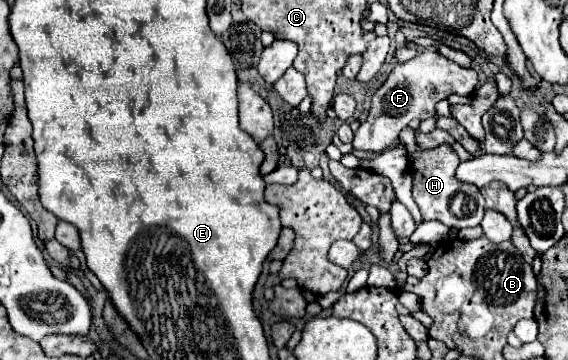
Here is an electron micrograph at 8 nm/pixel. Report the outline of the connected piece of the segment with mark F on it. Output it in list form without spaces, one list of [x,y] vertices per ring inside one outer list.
[[[424,50],[408,62],[398,62],[390,72],[390,76],[386,78],[386,82],[374,92],[368,118],[360,124],[360,128],[354,134],[354,142],[352,142],[354,150],[366,150],[378,154],[398,142],[398,132],[404,130],[410,124],[410,120],[436,118],[438,128],[450,132],[456,138],[456,142],[460,142],[470,154],[474,154],[480,148],[480,142],[476,142],[476,138],[466,134],[464,126],[460,126],[456,120],[438,116],[436,102],[448,98],[450,94],[470,96],[472,90],[476,90],[476,84],[478,78],[472,68],[462,68],[434,50]]]

